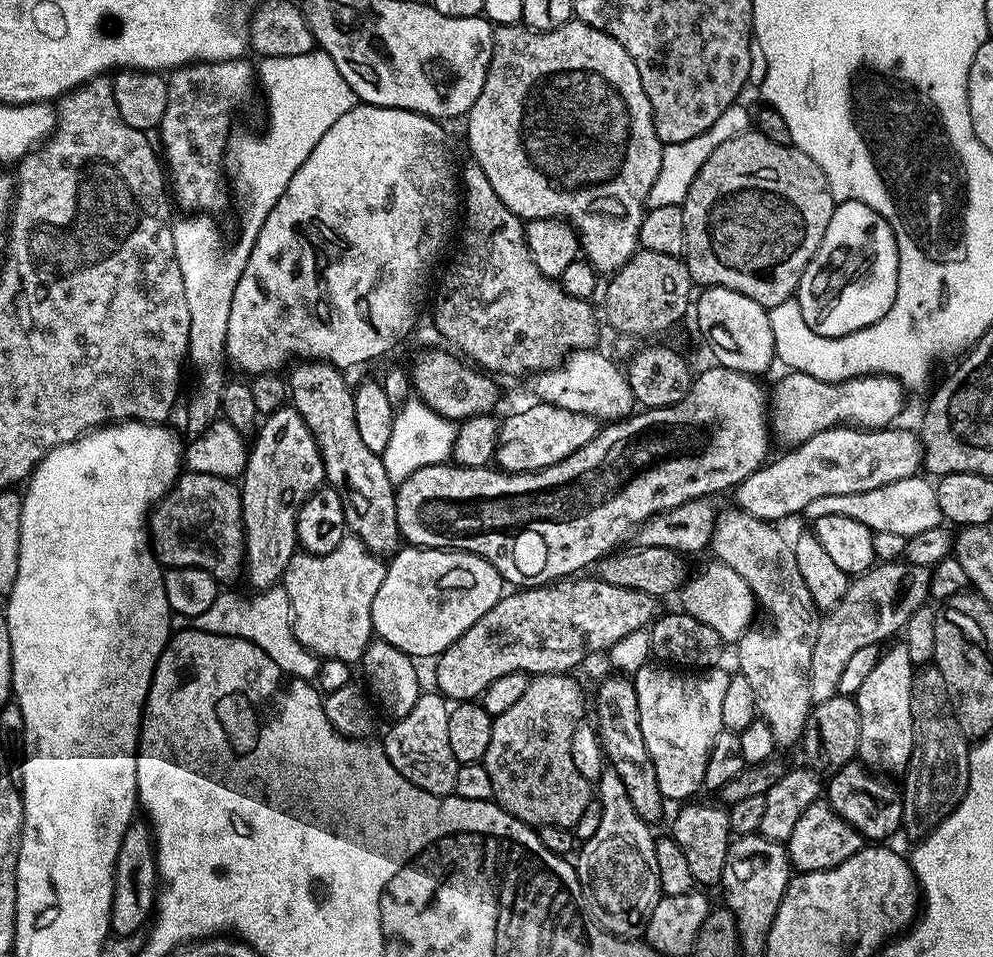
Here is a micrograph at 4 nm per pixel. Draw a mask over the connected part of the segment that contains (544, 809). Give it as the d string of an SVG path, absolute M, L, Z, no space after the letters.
M562 672L533 675L522 698L518 698L518 702L514 702L514 706L510 706L506 714L498 714L492 721L490 747L486 749L482 763L486 774L490 774L495 803L529 826L572 830L578 818L585 813L587 804L594 800L593 785L582 778L582 774L578 774L578 766L574 766L574 730L585 719L584 692L574 677L575 675Z

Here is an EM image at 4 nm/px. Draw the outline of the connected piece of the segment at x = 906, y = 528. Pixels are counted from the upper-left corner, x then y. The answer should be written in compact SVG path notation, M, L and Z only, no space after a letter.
M920 474L890 482L890 486L866 490L862 494L830 494L830 498L817 498L810 502L810 506L806 506L803 513L812 522L826 514L842 514L842 518L854 518L854 522L862 522L862 526L866 526L873 534L886 531L907 538L922 534L922 530L941 527L944 520L942 510L938 506L935 483Z

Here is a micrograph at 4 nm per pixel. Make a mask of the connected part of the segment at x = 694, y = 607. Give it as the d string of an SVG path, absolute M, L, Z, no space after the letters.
M721 563L712 564L700 569L694 576L689 577L681 587L679 596L683 611L689 612L698 622L706 622L725 642L736 642L748 629L753 627L752 615L758 612L756 595L740 574L737 574Z

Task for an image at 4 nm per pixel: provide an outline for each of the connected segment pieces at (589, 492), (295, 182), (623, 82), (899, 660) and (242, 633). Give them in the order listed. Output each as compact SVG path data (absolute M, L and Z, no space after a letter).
M711 366L704 373L697 375L692 381L690 390L686 394L686 398L682 398L682 402L678 402L674 406L669 408L650 408L647 410L637 411L635 414L629 416L627 419L618 420L615 422L608 422L603 425L597 431L596 436L590 442L586 442L586 446L582 446L582 450L578 450L574 454L570 454L562 462L558 462L554 466L549 468L543 468L537 472L501 472L499 468L495 466L489 466L487 468L461 468L452 462L445 462L443 464L435 464L434 466L426 466L422 470L416 470L410 478L406 479L396 488L396 513L398 514L398 526L400 527L401 537L409 545L418 548L442 548L445 550L451 550L454 552L469 552L475 556L481 556L486 562L490 562L494 566L494 570L498 570L498 574L505 582L509 585L515 586L517 589L527 589L527 588L538 588L541 586L551 585L553 582L563 581L565 578L575 577L577 574L583 570L587 564L595 565L597 562L604 559L605 556L609 555L613 550L619 549L624 539L628 535L635 533L639 529L641 524L645 524L649 518L652 516L657 516L659 512L665 512L666 510L674 510L678 506L682 506L686 502L691 500L699 500L701 498L707 497L709 494L716 494L712 492L724 492L727 490L735 489L737 484L741 484L747 476L754 474L754 470L761 468L766 461L769 459L770 453L768 453L768 436L770 440L770 396L764 388L759 383L761 382L757 377L747 376L744 372L739 372L738 370L730 370L729 368L722 368L719 366Z
M357 102L350 110L346 110L346 114L342 114L342 118L338 118L338 122L334 122L334 126L330 126L330 130L326 130L326 134L322 134L318 146L314 146L314 150L310 150L310 158L306 158L306 162L302 162L302 166L298 166L298 174L294 174L294 178L290 178L290 186L286 186L286 190L282 194L282 198L278 198L274 210L270 210L266 222L260 228L258 238L254 242L252 252L248 255L248 261L242 270L242 278L238 278L238 286L234 290L234 302L230 302L230 326L226 326L226 350L228 351L226 360L231 367L233 364L238 371L249 372L249 377L252 378L265 374L276 374L281 371L280 367L284 363L287 365L293 359L293 357L291 358L292 352L297 352L297 357L310 360L327 360L328 363L336 365L341 370L349 370L348 368L354 367L355 364L364 364L367 360L376 360L379 356L386 355L399 340L404 340L407 336L409 339L413 335L414 329L421 319L421 317L419 318L420 303L424 300L424 283L427 282L428 275L432 272L432 263L435 262L436 255L439 254L440 247L443 246L444 239L448 236L448 220L455 218L456 208L458 216L458 209L462 204L462 192L458 187L458 172L452 169L452 160L448 157L448 144L444 141L444 132L440 128L443 127L437 121L433 120L431 116L422 115L421 112Z
M575 18L549 32L535 32L532 28L525 28L523 23L497 27L492 34L492 61L484 79L482 94L478 94L474 106L466 113L467 120L468 148L476 159L473 160L475 167L480 168L482 174L486 174L490 186L494 186L494 194L498 194L500 201L515 216L519 216L525 222L563 220L571 224L576 229L583 259L600 274L616 272L638 251L642 218L648 203L650 186L654 186L654 178L658 178L658 170L662 166L664 145L661 144L654 130L650 98L646 98L646 90L642 90L642 78L638 78L638 66L634 66L634 58L626 54L626 46L622 46L622 42Z
M898 642L893 648L885 647L880 653L874 670L864 679L856 691L860 733L858 734L858 760L865 768L876 774L896 772L902 774L908 763L916 741L916 727L912 713L912 678L914 665L907 654L904 642Z
M273 586L252 595L256 596L242 600L232 592L221 591L203 614L191 617L190 624L193 624L191 627L197 633L207 634L212 638L231 638L250 642L262 649L284 671L285 676L293 680L315 681L320 669L320 660L310 650L306 650L306 646L302 646L302 642L298 642L294 634L292 607L284 587Z

